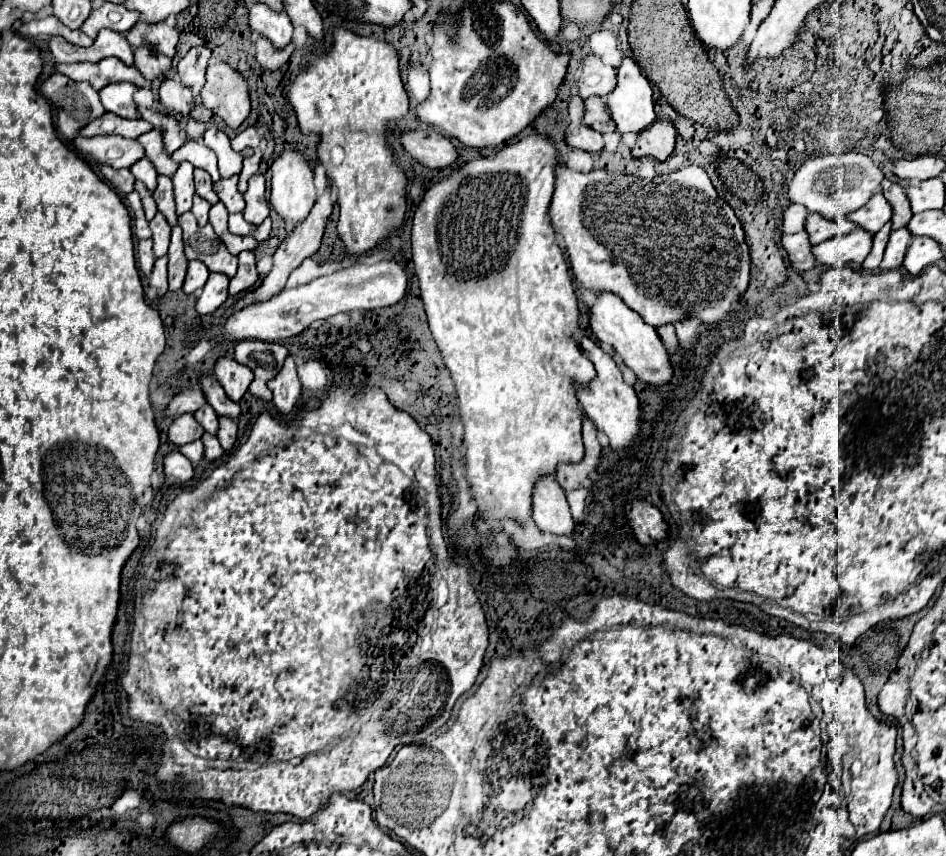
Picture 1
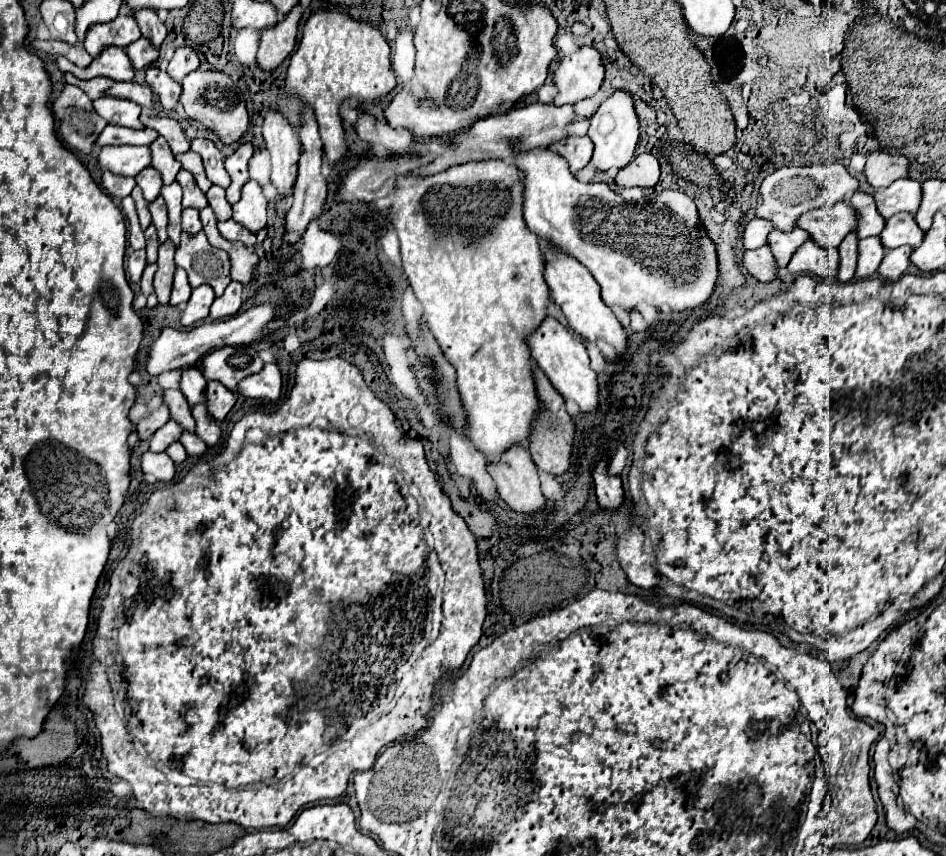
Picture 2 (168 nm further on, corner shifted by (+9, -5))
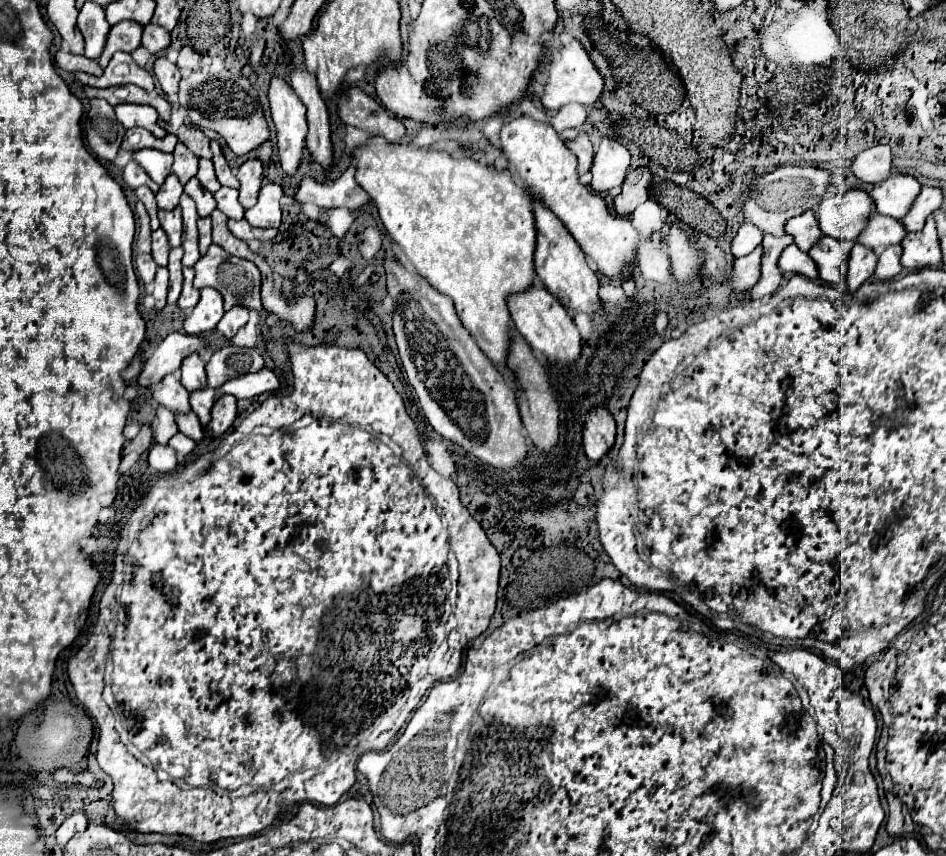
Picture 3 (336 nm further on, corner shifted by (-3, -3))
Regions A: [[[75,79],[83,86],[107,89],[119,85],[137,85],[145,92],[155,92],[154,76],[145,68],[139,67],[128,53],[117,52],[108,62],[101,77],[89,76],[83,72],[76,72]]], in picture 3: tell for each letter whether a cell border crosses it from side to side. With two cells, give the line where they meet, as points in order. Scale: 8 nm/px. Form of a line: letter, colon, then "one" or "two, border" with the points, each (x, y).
A: one

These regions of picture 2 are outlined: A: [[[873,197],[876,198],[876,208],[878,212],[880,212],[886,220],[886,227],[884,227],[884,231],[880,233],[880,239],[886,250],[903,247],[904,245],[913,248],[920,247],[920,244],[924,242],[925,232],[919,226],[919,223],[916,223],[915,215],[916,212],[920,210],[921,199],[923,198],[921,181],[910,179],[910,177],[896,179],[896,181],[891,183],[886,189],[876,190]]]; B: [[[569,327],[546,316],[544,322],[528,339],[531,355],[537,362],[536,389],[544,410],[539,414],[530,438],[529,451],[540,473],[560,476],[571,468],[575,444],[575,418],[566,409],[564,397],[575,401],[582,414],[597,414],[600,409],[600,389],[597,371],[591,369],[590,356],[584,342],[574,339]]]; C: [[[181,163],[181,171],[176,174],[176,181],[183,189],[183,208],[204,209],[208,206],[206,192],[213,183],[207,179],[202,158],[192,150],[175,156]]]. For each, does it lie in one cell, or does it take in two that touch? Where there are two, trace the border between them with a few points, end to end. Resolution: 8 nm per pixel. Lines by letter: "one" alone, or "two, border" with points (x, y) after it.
A: two, border (914, 216), (910, 213), (896, 213), (886, 220)
B: two, border (537, 368), (544, 373), (551, 385), (563, 397)
C: two, border (182, 169), (187, 170), (193, 176), (195, 183), (204, 193)

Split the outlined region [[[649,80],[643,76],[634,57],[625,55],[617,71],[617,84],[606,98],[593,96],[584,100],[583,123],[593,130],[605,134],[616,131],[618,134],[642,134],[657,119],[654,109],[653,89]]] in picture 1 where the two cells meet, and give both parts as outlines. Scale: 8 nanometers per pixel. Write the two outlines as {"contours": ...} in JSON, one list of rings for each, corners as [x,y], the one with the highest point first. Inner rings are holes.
{"contours":[[[[625,55],[617,71],[617,84],[610,94],[607,94],[605,107],[608,107],[608,114],[615,126],[614,131],[618,134],[642,134],[650,128],[657,119],[654,109],[653,89],[649,80],[643,76],[639,66],[635,63],[634,57]]],[[[593,96],[584,100],[584,119],[583,123],[593,130],[605,134],[605,132],[613,132],[615,129],[610,116],[608,107],[605,107],[605,101],[600,96]]]]}

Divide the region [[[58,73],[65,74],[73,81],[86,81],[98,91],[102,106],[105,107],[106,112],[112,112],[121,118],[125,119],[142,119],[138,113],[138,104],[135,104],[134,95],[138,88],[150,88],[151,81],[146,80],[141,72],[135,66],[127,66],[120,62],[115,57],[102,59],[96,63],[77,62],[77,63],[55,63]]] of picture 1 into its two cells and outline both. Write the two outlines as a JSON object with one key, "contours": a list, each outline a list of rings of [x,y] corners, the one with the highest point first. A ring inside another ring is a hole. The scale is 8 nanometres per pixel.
{"contours":[[[[115,57],[102,59],[96,63],[55,63],[58,73],[65,74],[73,81],[86,81],[95,91],[101,91],[114,82],[129,82],[138,88],[150,88],[151,81],[146,80],[135,66],[127,66]]],[[[114,82],[98,91],[102,106],[106,112],[112,112],[125,119],[142,119],[135,104],[134,95],[138,87],[129,82]]]]}

